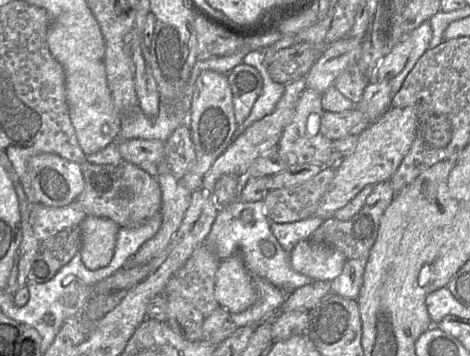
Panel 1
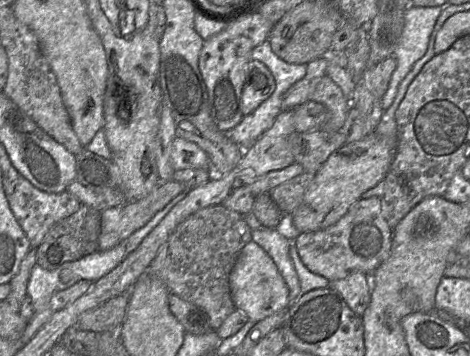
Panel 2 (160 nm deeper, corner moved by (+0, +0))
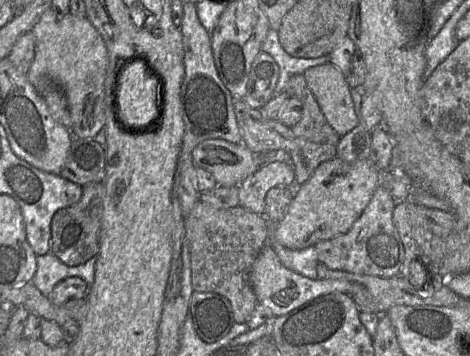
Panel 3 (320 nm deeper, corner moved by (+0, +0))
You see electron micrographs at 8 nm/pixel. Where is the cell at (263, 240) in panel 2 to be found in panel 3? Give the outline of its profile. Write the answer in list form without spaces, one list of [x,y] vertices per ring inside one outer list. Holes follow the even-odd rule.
[[[262,216],[266,222],[267,238],[275,250],[281,263],[288,269],[293,270],[307,278],[317,279],[317,251],[314,246],[300,250],[291,250],[282,246],[274,238],[277,223],[271,223],[267,217]]]

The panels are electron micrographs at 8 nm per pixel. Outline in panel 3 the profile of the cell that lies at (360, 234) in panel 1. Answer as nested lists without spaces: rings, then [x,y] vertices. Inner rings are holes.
[[[378,187],[350,230],[335,238],[314,245],[318,262],[333,270],[384,278],[398,276],[404,261],[404,246],[393,224],[397,201],[384,187]]]

